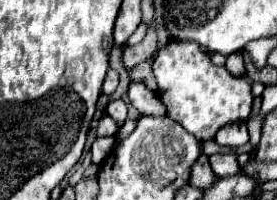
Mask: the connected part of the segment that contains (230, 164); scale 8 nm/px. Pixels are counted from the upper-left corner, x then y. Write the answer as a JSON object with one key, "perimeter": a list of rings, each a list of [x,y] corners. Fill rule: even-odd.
{"perimeter":[[[229,153],[229,155],[211,155],[209,157],[211,169],[217,177],[227,177],[227,175],[235,175],[239,173],[239,165],[237,165],[237,155]]]}

